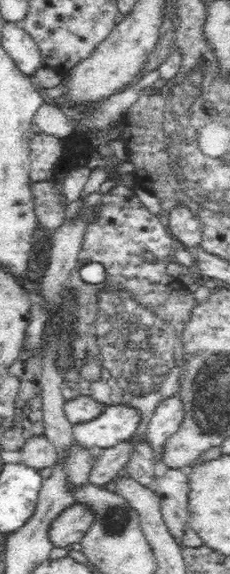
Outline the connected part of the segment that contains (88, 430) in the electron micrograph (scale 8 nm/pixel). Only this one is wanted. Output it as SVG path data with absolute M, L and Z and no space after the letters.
M107 406L97 418L89 419L73 426L76 444L83 450L117 446L119 442L129 441L138 427L140 416L128 406Z

